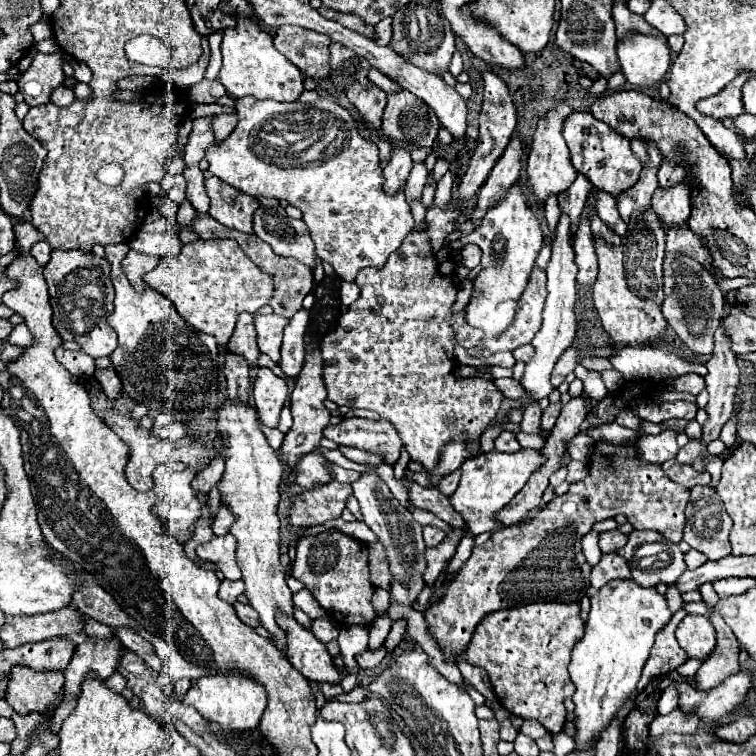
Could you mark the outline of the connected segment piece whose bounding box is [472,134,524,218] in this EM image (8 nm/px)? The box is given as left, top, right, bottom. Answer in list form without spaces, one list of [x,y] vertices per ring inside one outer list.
[[[514,134],[510,144],[506,146],[504,154],[500,156],[496,166],[492,168],[486,184],[480,188],[478,206],[472,210],[472,218],[482,218],[486,214],[486,210],[494,202],[500,200],[498,196],[504,196],[504,192],[518,180],[520,168],[522,168],[522,162],[520,162],[522,154],[524,154],[524,146],[522,146],[522,142]]]

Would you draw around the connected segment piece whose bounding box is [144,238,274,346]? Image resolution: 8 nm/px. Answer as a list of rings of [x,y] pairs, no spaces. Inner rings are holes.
[[[228,238],[226,240],[196,240],[196,242],[190,242],[190,244],[184,244],[182,252],[178,256],[162,256],[158,266],[144,276],[144,282],[150,288],[154,288],[154,290],[162,292],[164,296],[168,296],[174,302],[174,306],[180,312],[180,316],[188,324],[192,324],[200,332],[216,336],[220,346],[228,344],[228,340],[230,340],[230,336],[234,332],[234,324],[236,324],[238,314],[242,314],[242,312],[254,314],[260,306],[268,304],[272,294],[274,294],[272,278],[268,274],[264,274],[240,250],[240,246],[234,240],[228,240]]]

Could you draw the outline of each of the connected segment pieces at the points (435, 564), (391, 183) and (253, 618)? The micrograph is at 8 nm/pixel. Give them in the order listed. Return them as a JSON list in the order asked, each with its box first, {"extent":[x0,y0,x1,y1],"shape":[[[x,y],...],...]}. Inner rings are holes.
[{"extent":[424,528,466,586],"shape":[[[454,528],[444,540],[442,544],[434,546],[434,548],[426,548],[426,572],[424,572],[424,580],[426,586],[434,586],[434,582],[438,580],[440,572],[446,568],[446,564],[452,560],[458,542],[464,538],[466,528]]]},{"extent":[384,146,412,194],"shape":[[[394,146],[392,148],[392,154],[390,154],[390,160],[384,166],[384,176],[386,176],[384,192],[386,194],[396,194],[402,188],[406,176],[410,174],[410,168],[412,168],[410,152],[406,148]]]},{"extent":[234,602,260,628],"shape":[[[236,602],[234,608],[236,608],[238,618],[240,618],[244,624],[248,624],[248,626],[252,626],[252,628],[258,628],[258,626],[260,626],[258,612],[254,612],[254,608],[250,608],[248,604],[240,604],[240,602]]]}]

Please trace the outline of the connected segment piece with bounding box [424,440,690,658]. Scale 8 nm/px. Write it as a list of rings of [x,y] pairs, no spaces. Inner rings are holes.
[[[604,440],[594,444],[594,452],[590,460],[592,460],[592,466],[588,468],[588,476],[580,482],[570,484],[566,494],[554,496],[526,524],[520,522],[520,524],[502,528],[498,532],[492,532],[486,544],[474,546],[470,560],[462,566],[456,578],[448,584],[444,598],[432,604],[424,612],[430,634],[438,640],[446,658],[464,654],[464,648],[468,646],[474,628],[490,612],[512,608],[512,606],[522,606],[530,602],[580,602],[588,594],[590,570],[592,570],[592,566],[586,562],[582,554],[582,538],[592,530],[594,522],[624,514],[628,522],[638,530],[656,530],[662,534],[668,532],[668,540],[676,544],[682,540],[682,532],[686,526],[684,510],[690,500],[690,494],[684,486],[672,482],[666,476],[666,472],[662,470],[662,464],[650,464],[642,460],[634,444],[610,444]]]

